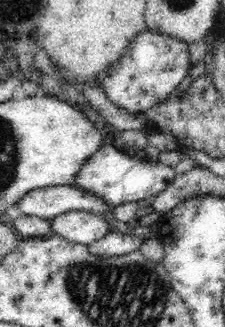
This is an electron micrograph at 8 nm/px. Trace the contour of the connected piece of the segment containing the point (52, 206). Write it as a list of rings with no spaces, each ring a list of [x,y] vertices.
[[[72,185],[49,186],[27,194],[17,207],[22,216],[36,216],[52,220],[66,212],[86,210],[105,218],[114,207],[92,193],[76,189]]]

